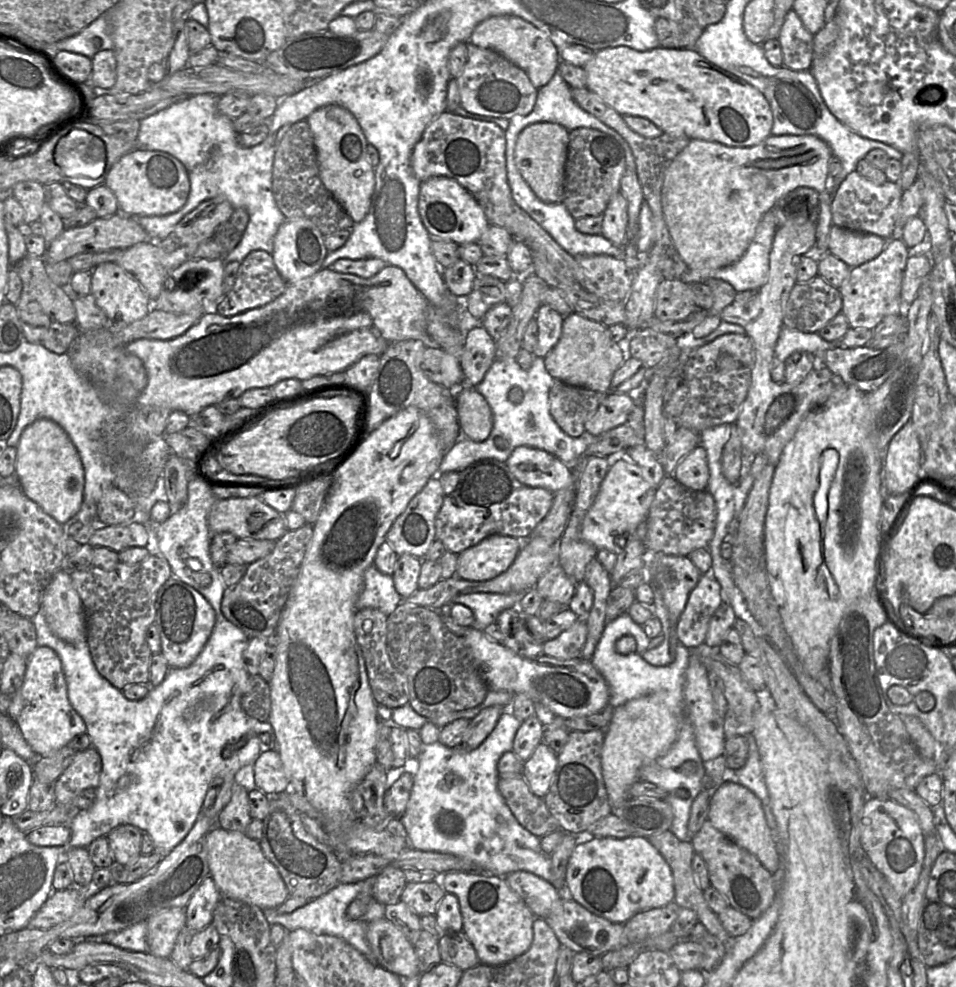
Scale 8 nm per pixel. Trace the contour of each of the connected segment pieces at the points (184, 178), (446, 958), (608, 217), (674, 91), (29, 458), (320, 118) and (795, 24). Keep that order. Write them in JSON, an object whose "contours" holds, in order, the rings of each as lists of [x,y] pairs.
{"contours":[[[[134,148],[123,155],[107,173],[104,185],[115,195],[119,211],[130,217],[164,216],[180,210],[187,202],[190,181],[184,165],[161,151]]],[[[463,931],[442,933],[438,943],[442,962],[454,964],[462,971],[480,963],[474,946]]],[[[621,192],[611,198],[602,215],[601,235],[624,248],[627,243],[628,203]]],[[[626,46],[599,50],[583,67],[587,74],[586,88],[620,115],[647,118],[665,134],[690,140],[715,141],[727,146],[755,146],[771,134],[774,123],[771,105],[757,88],[737,76],[711,64],[694,48],[657,47],[637,51]]],[[[39,419],[25,428],[16,446],[16,476],[23,493],[60,524],[73,517],[84,499],[84,469],[66,431],[50,419]]],[[[336,104],[316,109],[306,120],[313,134],[321,181],[354,223],[362,221],[374,192],[375,167],[371,165],[360,124],[349,110]]],[[[793,9],[786,14],[777,39],[783,53],[783,66],[793,71],[811,69],[814,35],[804,27]]]]}

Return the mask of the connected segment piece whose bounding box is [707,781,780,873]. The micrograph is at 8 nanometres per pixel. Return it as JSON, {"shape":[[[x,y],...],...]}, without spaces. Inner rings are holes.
{"shape":[[[724,781],[711,795],[707,819],[718,831],[756,856],[769,872],[778,870],[780,857],[775,837],[768,827],[760,799],[751,790],[739,783]]]}

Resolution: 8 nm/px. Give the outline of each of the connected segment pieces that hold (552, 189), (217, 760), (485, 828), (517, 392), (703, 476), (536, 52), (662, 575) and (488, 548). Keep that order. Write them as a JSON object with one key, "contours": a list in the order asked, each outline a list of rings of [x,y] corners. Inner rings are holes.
{"contours":[[[[533,123],[526,126],[518,135],[515,145],[516,166],[521,176],[543,202],[563,202],[568,146],[569,131],[557,123]]],[[[166,545],[160,548],[161,555],[170,565],[171,577],[190,585],[208,601],[215,612],[215,623],[195,660],[185,668],[170,668],[163,682],[150,687],[147,696],[141,700],[127,699],[120,689],[98,672],[87,641],[71,644],[57,637],[47,625],[42,609],[31,618],[38,646],[48,646],[59,656],[67,684],[68,699],[85,721],[92,747],[99,752],[102,759],[94,803],[89,808],[80,810],[74,821],[86,823],[86,837],[91,839],[106,836],[119,825],[132,824],[151,836],[155,845],[154,851],[162,856],[174,849],[193,827],[200,816],[212,779],[216,776],[234,778],[242,767],[252,763],[259,755],[259,735],[273,736],[273,728],[268,721],[259,721],[249,716],[241,706],[241,698],[247,691],[250,677],[242,659],[249,637],[221,611],[223,592],[227,586],[220,569],[214,567],[213,578],[205,572],[193,570],[179,556],[178,549],[167,553]]],[[[510,709],[504,710],[504,712],[499,717],[499,720],[497,721],[495,728],[487,736],[487,738],[480,744],[480,746],[478,746],[474,750],[465,750],[460,747],[450,748],[443,745],[439,741],[433,744],[424,745],[418,758],[411,764],[413,765],[413,776],[414,776],[413,787],[410,792],[410,797],[407,802],[406,809],[402,814],[402,816],[399,817],[406,830],[406,838],[409,842],[410,847],[421,851],[437,851],[437,852],[451,853],[463,858],[468,858],[476,865],[477,871],[471,873],[489,873],[499,876],[506,876],[511,872],[522,870],[531,872],[545,879],[551,884],[554,884],[554,873],[552,870],[551,858],[550,855],[543,853],[540,838],[532,834],[518,822],[518,820],[508,807],[505,799],[498,790],[499,759],[505,752],[513,750],[514,738],[522,722],[523,721],[520,721],[511,713]]],[[[535,357],[528,370],[523,370],[516,359],[495,359],[475,390],[487,401],[493,414],[493,427],[489,437],[482,442],[461,436],[448,448],[441,460],[438,474],[461,472],[474,462],[492,458],[506,462],[513,450],[527,446],[544,450],[572,465],[586,454],[586,439],[570,437],[557,425],[550,414],[549,392],[554,378],[545,368],[544,358]]],[[[696,446],[679,462],[673,476],[688,489],[707,490],[710,474],[705,448]]],[[[499,15],[483,20],[474,28],[469,42],[503,55],[521,68],[537,89],[546,85],[558,70],[560,57],[557,47],[544,32],[517,16]]],[[[651,553],[646,561],[650,583],[661,592],[672,625],[676,625],[701,573],[688,556]]],[[[487,536],[457,554],[456,576],[468,581],[493,579],[511,566],[521,547],[522,541],[511,536]]]]}

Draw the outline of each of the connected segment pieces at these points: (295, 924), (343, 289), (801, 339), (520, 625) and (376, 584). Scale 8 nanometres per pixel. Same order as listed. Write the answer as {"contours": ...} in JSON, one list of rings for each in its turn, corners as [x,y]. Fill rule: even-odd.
{"contours":[[[[340,883],[327,894],[311,900],[308,904],[290,913],[278,914],[275,908],[265,909],[263,913],[270,926],[272,924],[280,924],[288,932],[302,928],[316,934],[327,934],[339,937],[356,948],[369,961],[375,962],[372,949],[367,940],[367,928],[369,922],[385,917],[385,905],[372,899],[362,918],[350,919],[347,916],[348,907],[358,897],[361,891],[362,883]]],[[[393,265],[385,266],[381,271],[370,278],[362,278],[354,274],[339,273],[329,268],[320,269],[318,272],[307,278],[294,283],[287,283],[285,291],[270,303],[246,311],[234,316],[222,316],[213,309],[207,309],[201,318],[191,326],[184,334],[169,340],[138,339],[126,345],[129,353],[140,358],[147,373],[147,385],[140,393],[137,405],[138,408],[151,406],[166,407],[169,410],[179,410],[192,416],[202,409],[215,405],[223,400],[238,398],[245,391],[253,388],[270,388],[279,381],[285,379],[307,380],[317,375],[325,375],[334,372],[345,371],[356,361],[368,354],[380,356],[389,344],[397,341],[425,338],[428,324],[428,309],[430,304],[423,294],[414,286],[406,276],[405,272]]],[[[783,326],[775,346],[775,356],[785,362],[795,352],[809,352],[817,358],[818,365],[823,365],[826,351],[837,346],[840,346],[839,342],[826,341],[817,332],[807,333]]],[[[518,607],[503,610],[495,621],[503,634],[502,644],[525,658],[537,658],[543,654],[543,643],[533,638],[524,623],[524,615]]],[[[372,564],[364,572],[364,586],[356,601],[356,610],[376,608],[388,616],[402,602],[402,599],[394,587],[392,576],[382,573]]]]}

